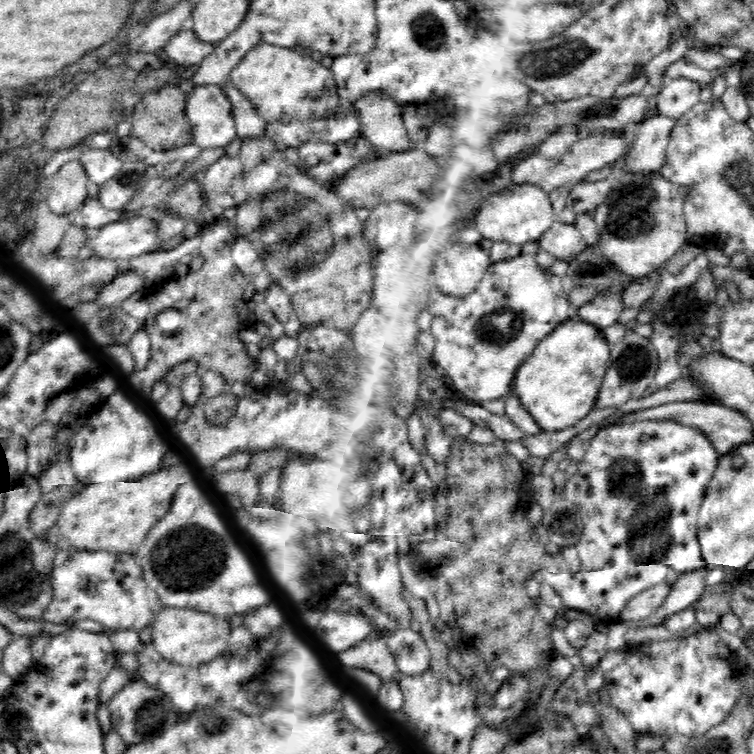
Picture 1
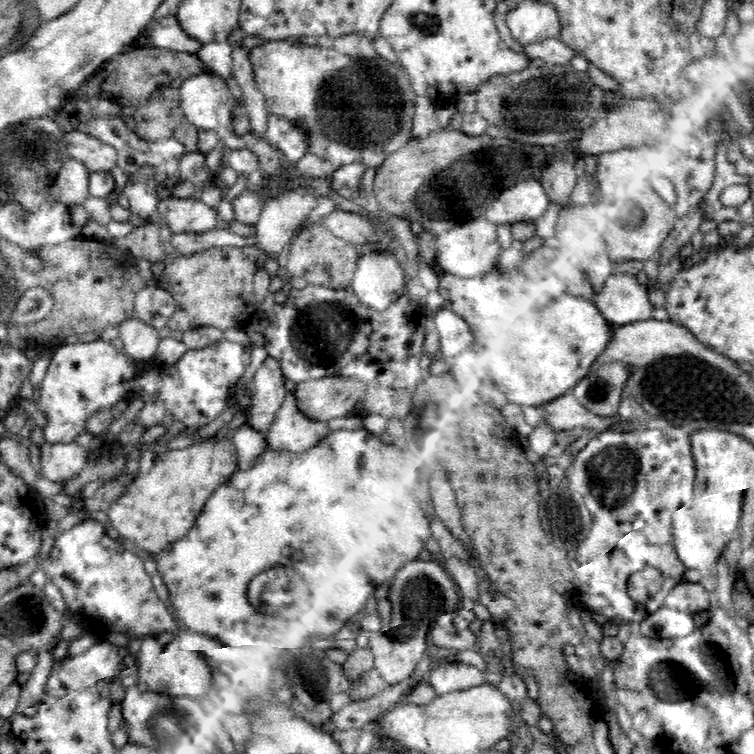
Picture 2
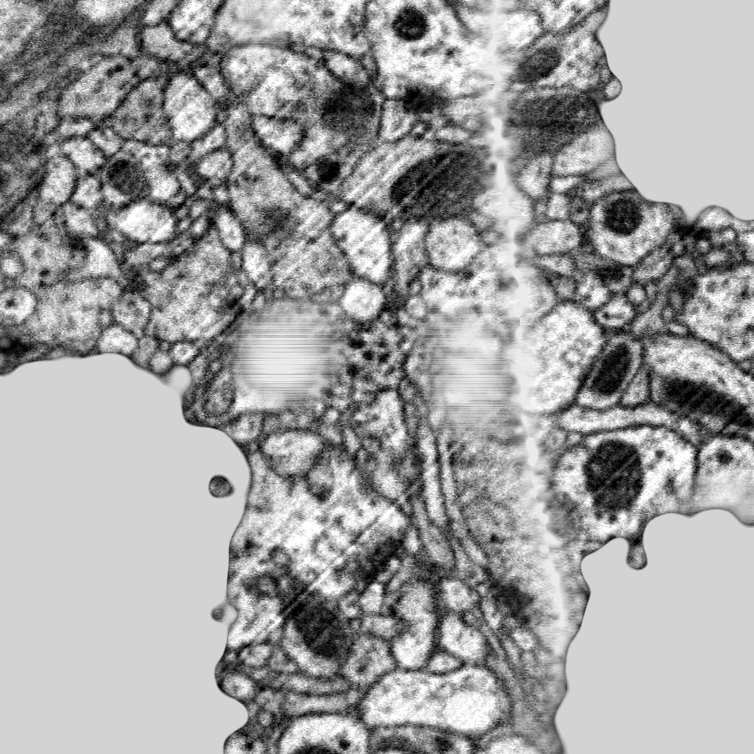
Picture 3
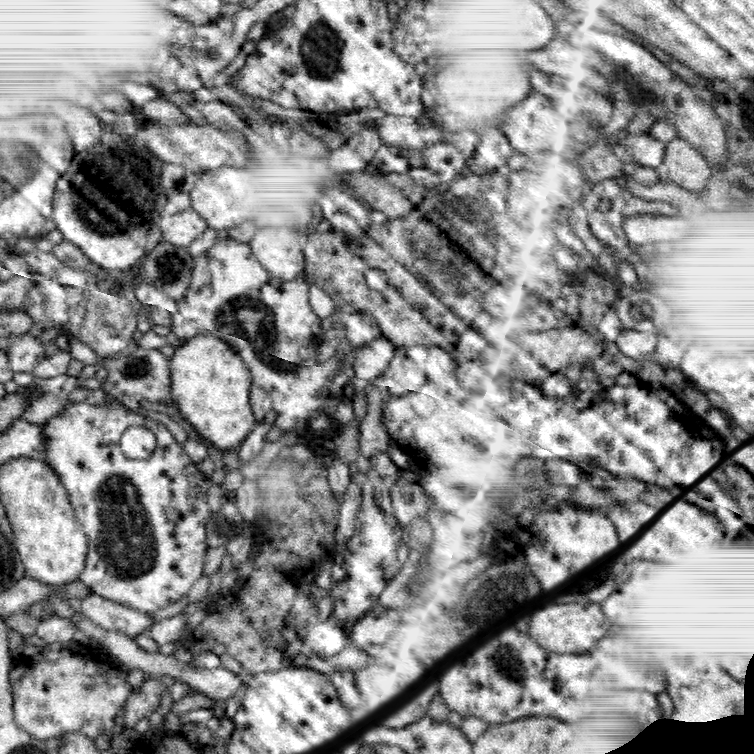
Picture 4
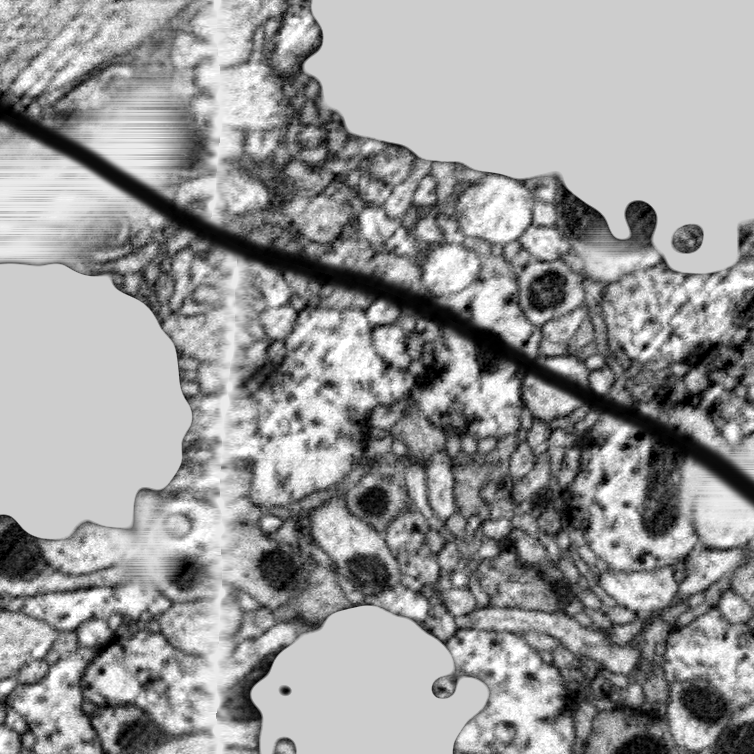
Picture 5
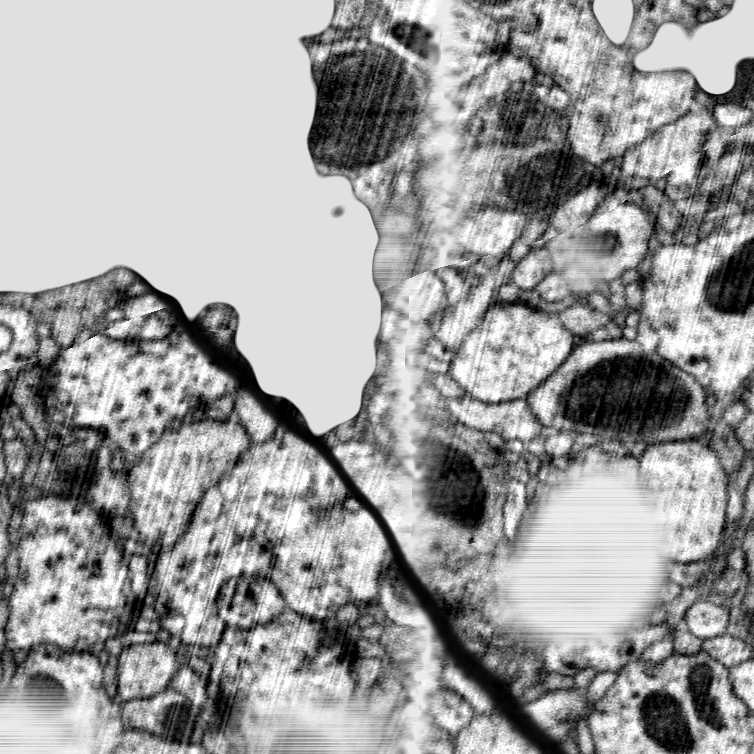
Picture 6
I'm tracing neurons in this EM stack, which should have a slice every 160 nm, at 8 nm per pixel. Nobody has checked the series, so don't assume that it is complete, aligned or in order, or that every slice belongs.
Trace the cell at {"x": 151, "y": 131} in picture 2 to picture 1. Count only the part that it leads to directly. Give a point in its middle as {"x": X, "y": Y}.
{"x": 158, "y": 118}

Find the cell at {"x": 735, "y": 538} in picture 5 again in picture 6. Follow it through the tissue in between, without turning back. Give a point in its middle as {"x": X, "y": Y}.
{"x": 681, "y": 488}

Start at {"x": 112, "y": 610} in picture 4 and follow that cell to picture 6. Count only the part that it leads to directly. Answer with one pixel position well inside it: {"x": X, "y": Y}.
{"x": 706, "y": 619}

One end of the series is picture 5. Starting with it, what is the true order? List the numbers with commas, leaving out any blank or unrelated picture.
5, 4, 1, 3, 2, 6

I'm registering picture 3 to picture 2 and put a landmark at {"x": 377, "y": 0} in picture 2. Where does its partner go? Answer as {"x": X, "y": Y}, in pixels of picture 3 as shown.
{"x": 357, "y": 3}

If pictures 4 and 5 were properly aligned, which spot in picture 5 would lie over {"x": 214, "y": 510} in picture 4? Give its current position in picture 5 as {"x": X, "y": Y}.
{"x": 566, "y": 478}

